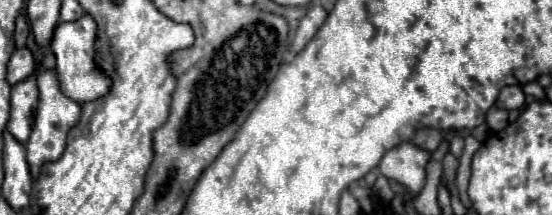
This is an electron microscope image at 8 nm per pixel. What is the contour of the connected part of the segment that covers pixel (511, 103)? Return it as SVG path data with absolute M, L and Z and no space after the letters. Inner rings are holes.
M504 86L494 106L502 110L520 110L526 106L526 94L522 92L520 86Z

